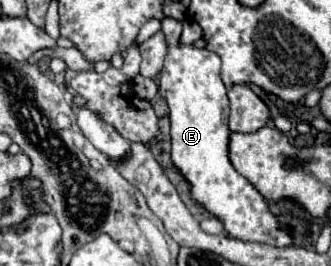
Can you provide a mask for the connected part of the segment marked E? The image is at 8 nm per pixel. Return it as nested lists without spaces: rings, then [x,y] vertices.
[[[165,17],[163,33],[169,51],[159,77],[159,93],[169,105],[173,167],[189,183],[191,197],[223,223],[229,237],[251,243],[267,243],[281,249],[289,247],[293,243],[291,233],[279,225],[265,197],[243,175],[239,175],[229,161],[229,99],[219,77],[219,57],[193,45],[181,47],[181,21],[177,19]]]

